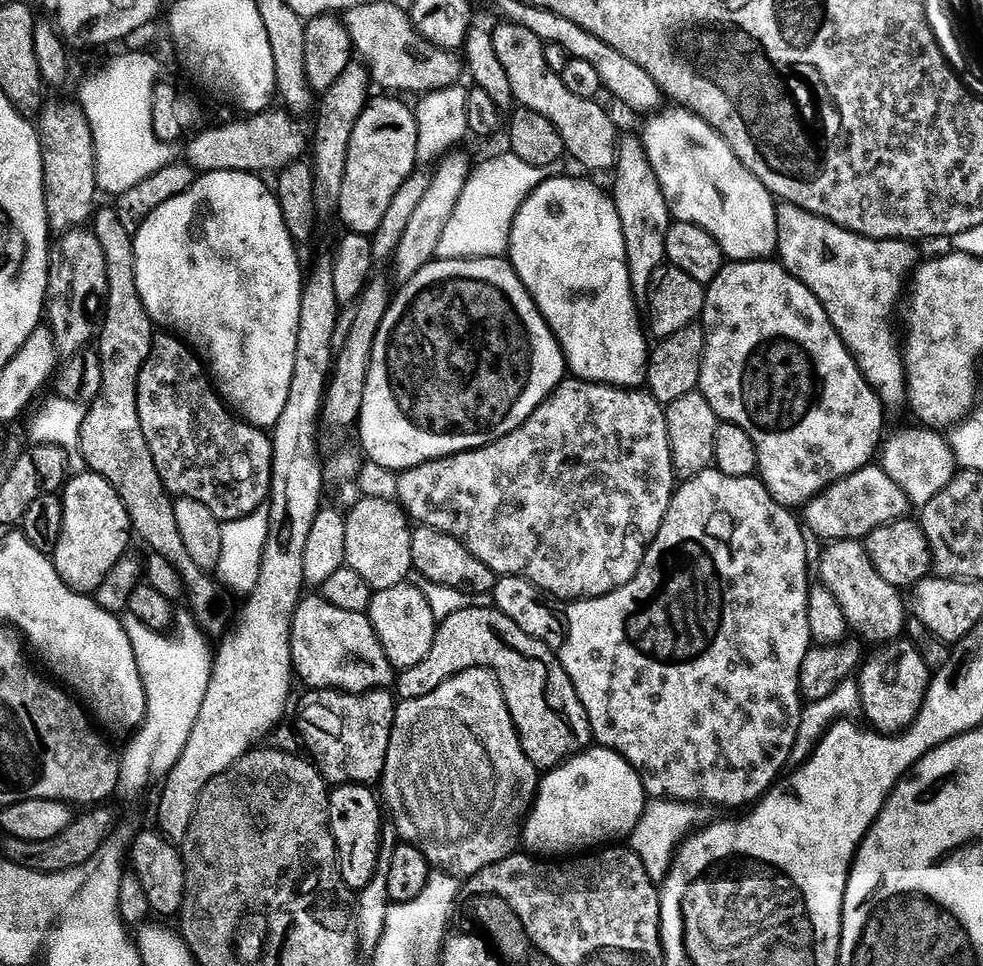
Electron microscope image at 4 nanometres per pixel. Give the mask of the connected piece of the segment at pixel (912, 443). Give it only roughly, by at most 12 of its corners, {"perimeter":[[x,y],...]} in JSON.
{"perimeter":[[915,426],[889,435],[880,466],[923,508],[958,471],[951,443]]}

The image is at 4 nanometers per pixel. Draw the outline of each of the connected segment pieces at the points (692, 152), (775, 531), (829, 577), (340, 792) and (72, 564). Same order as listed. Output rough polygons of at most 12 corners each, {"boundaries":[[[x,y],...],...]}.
{"boundaries":[[[684,106],[642,131],[668,209],[729,261],[777,251],[777,201]],[[756,476],[677,487],[630,582],[494,604],[650,788],[712,664],[814,647],[808,544]],[[833,540],[819,583],[849,629],[901,639],[904,600],[859,540]],[[363,784],[328,798],[344,885],[369,886],[379,866],[380,804]],[[97,472],[62,489],[54,563],[95,594],[129,555],[122,493]]]}

